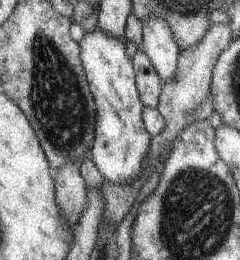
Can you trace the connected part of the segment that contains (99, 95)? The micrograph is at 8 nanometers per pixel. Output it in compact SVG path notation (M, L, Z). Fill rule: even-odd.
M96 27L92 32L87 32L79 41L80 57L82 66L85 69L85 77L88 79L89 90L92 92L93 101L96 103L96 136L93 138L93 145L88 154L102 177L113 183L124 181L136 181L145 172L144 162L148 156L148 148L152 136L145 129L141 113L144 104L135 85L135 70L131 59L124 51L125 38L107 35L105 31Z

